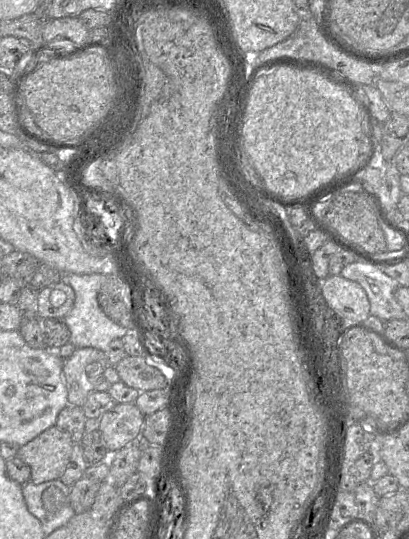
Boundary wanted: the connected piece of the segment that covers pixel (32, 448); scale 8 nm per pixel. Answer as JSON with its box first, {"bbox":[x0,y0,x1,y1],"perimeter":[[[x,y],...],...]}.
{"bbox":[16,426,73,484],"perimeter":[[[52,426],[20,446],[16,456],[30,467],[30,481],[41,484],[61,477],[68,465],[73,445],[66,431]]]}

